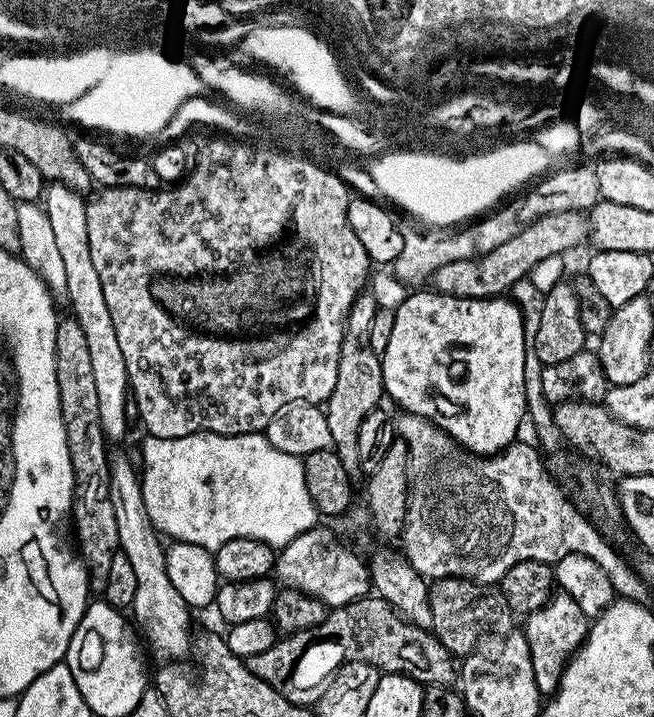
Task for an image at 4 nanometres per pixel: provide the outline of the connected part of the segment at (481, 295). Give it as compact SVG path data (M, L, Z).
M563 212L562 214L546 214L542 218L525 223L514 234L514 238L506 238L502 246L494 246L481 256L461 258L458 262L450 262L447 266L438 266L438 270L430 277L435 291L441 296L457 296L467 300L491 300L511 293L512 288L520 280L529 275L531 268L539 266L543 260L551 256L560 256L571 248L579 246L590 236L590 224L584 212Z

